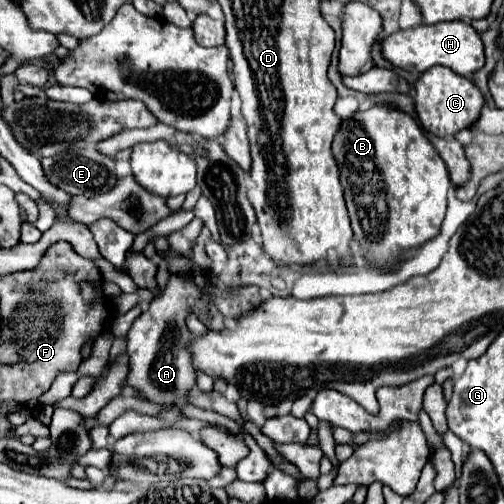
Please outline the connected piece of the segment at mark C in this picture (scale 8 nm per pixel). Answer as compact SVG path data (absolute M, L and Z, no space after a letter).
M432 67L428 71L424 71L416 85L416 113L418 113L418 119L424 127L424 131L428 131L430 135L436 135L436 137L456 137L456 133L468 129L474 125L474 121L478 121L480 117L480 111L484 107L484 97L482 93L478 91L478 87L468 79L468 77L462 77L454 71L450 71L448 67Z

